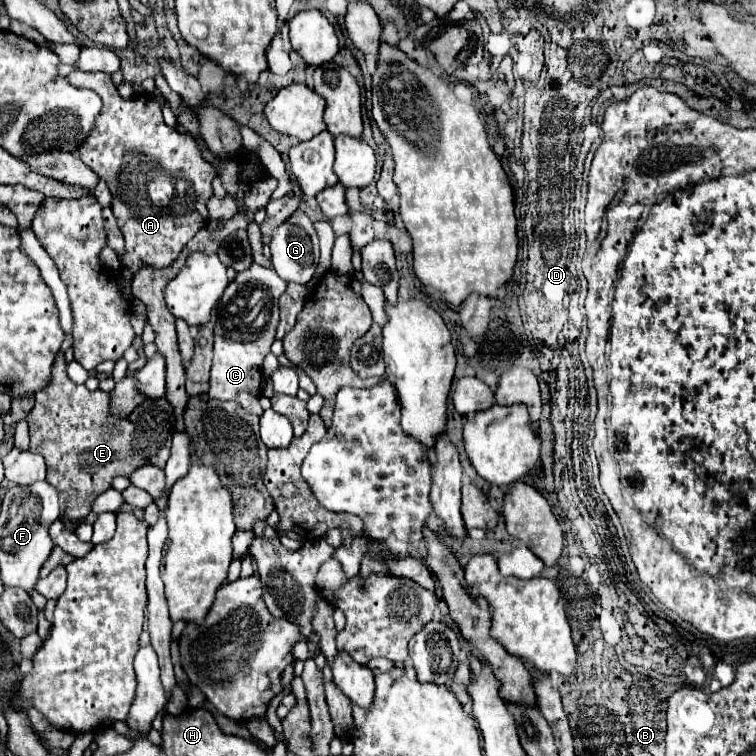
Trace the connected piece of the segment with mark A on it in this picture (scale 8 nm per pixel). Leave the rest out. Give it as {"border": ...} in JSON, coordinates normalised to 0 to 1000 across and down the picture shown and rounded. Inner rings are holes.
{"border":[[[95,95],[90,98],[98,114],[122,116],[135,130],[135,148],[130,161],[124,164],[124,183],[108,193],[103,206],[111,217],[116,217],[132,235],[146,241],[146,251],[151,257],[148,280],[156,291],[156,299],[167,317],[164,349],[180,360],[188,349],[201,349],[206,354],[225,352],[238,339],[241,328],[257,315],[257,310],[275,296],[272,267],[280,259],[278,241],[286,233],[286,225],[265,206],[262,193],[251,177],[238,177],[217,164],[212,140],[204,140],[204,132],[193,124],[180,124],[172,132],[164,132],[153,114],[146,106],[146,98],[135,95]]]}

